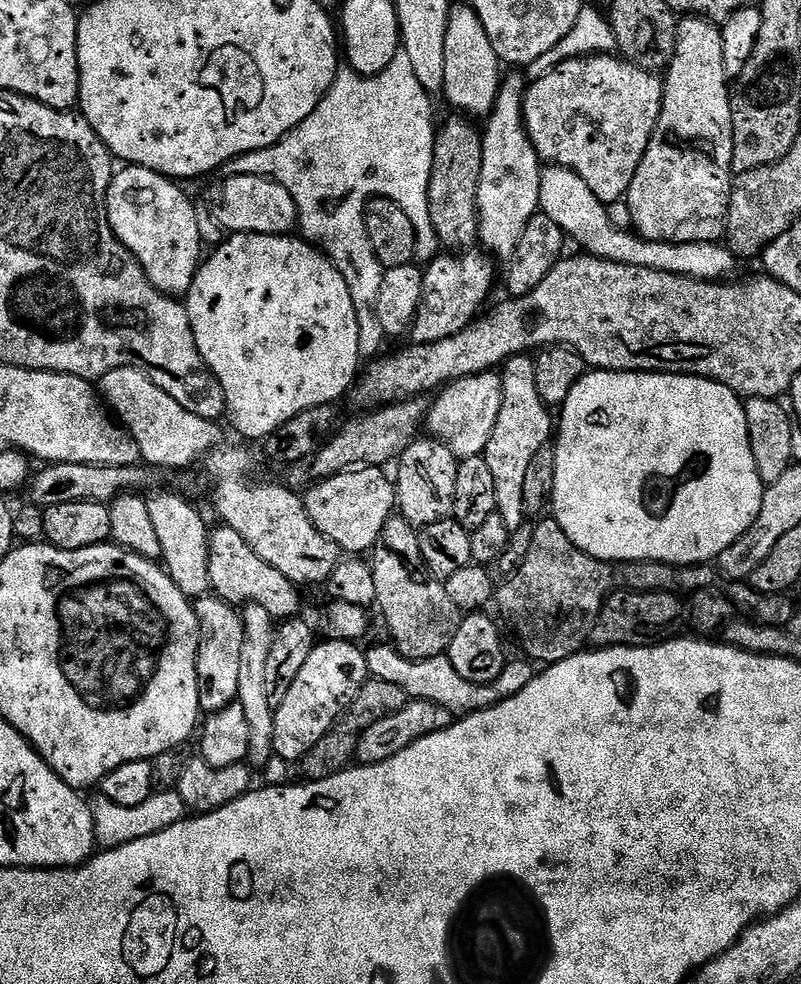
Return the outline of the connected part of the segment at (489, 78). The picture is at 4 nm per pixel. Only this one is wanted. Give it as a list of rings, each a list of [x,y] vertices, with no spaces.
[[[460,2],[448,13],[446,26],[446,78],[444,79],[443,99],[446,98],[456,107],[457,113],[468,118],[487,117],[500,93],[502,83],[502,65],[498,54],[494,54],[494,46],[490,46],[490,38],[486,38],[486,30],[478,18],[478,14],[467,2]]]

